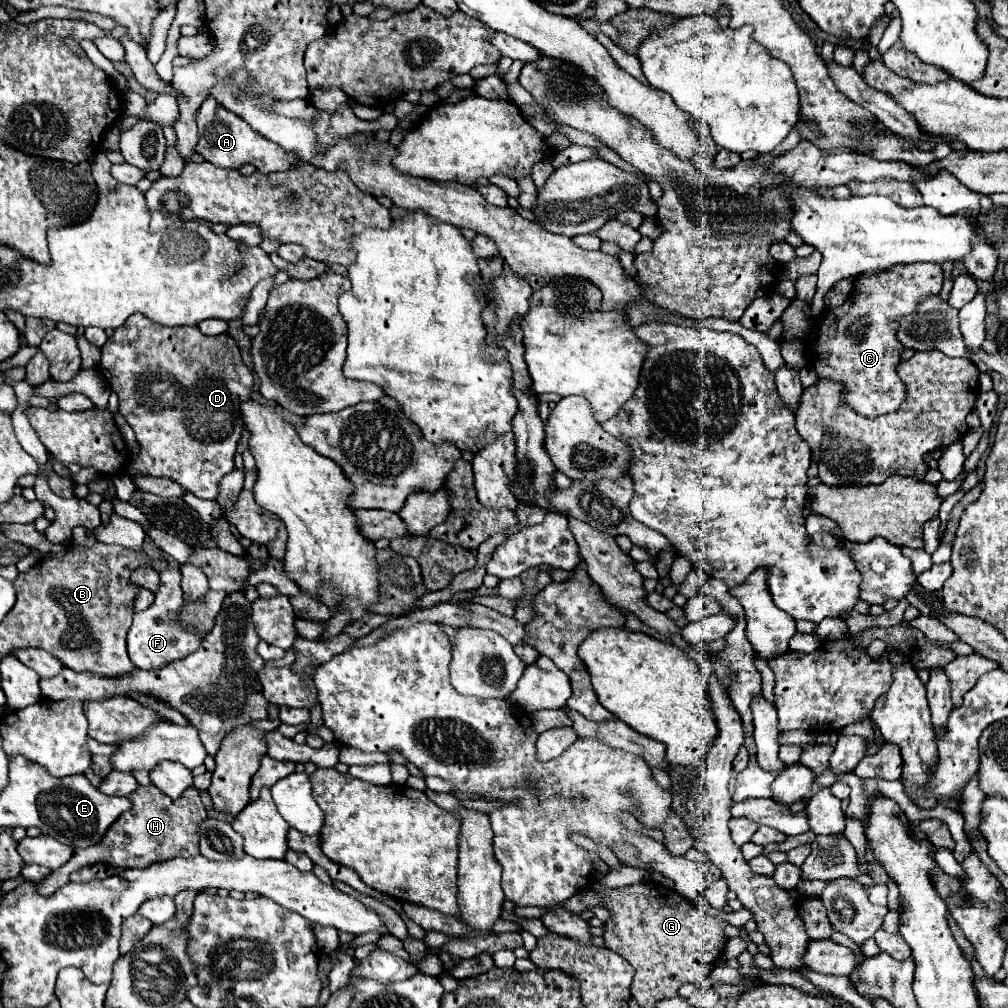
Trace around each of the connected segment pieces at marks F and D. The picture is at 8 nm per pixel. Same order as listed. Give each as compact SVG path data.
M165 568L159 572L159 590L155 592L155 602L133 616L133 624L127 632L127 650L131 662L141 670L157 670L175 660L185 658L187 654L195 652L201 644L201 636L195 630L189 630L179 624L177 616L183 606L183 592L181 592L181 572L179 568Z
M135 314L101 346L99 372L119 394L119 412L139 442L139 454L131 460L127 472L131 476L165 476L185 484L189 492L203 500L215 500L221 478L235 468L233 454L243 432L239 402L249 398L253 386L253 374L243 364L235 340L229 334L205 336L197 326L167 328Z

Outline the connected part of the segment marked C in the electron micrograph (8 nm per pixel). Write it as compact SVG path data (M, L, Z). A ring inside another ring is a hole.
M903 264L889 272L855 280L855 290L847 302L835 310L825 310L813 324L805 350L819 378L839 380L847 386L847 404L861 416L883 416L895 412L903 402L905 388L895 368L903 346L895 336L895 324L915 312L925 296L939 294L943 270L939 264Z

